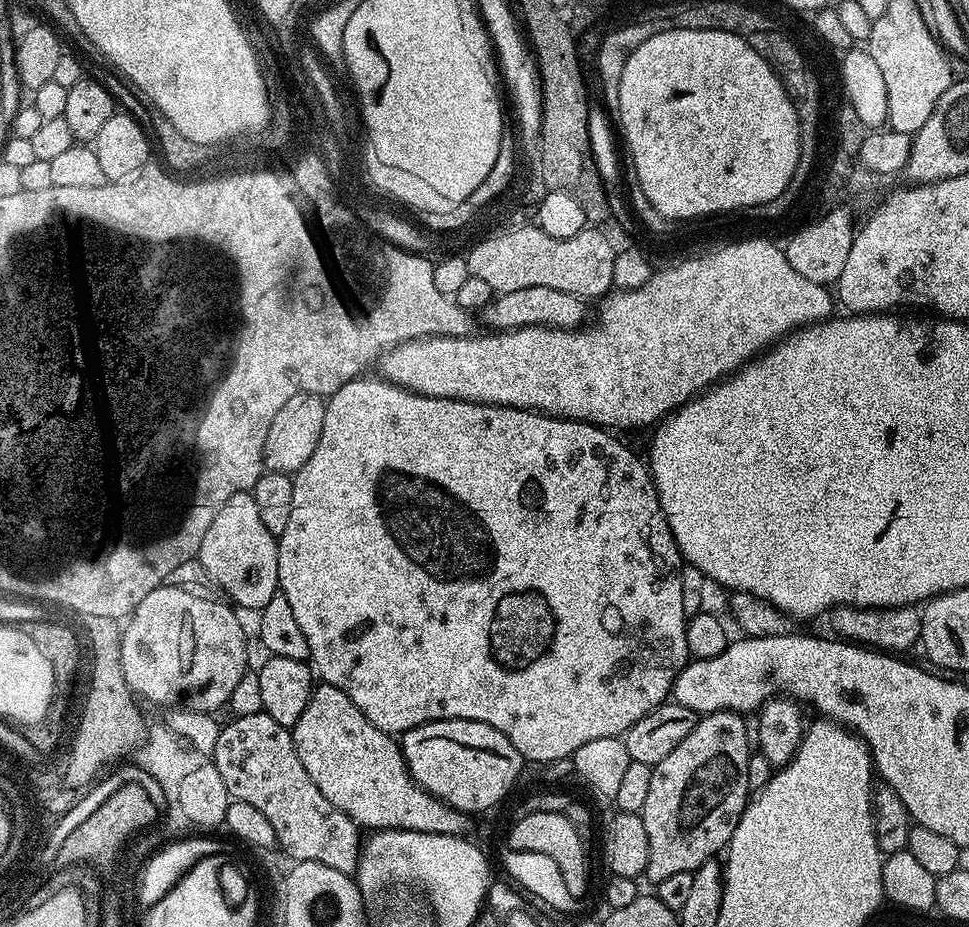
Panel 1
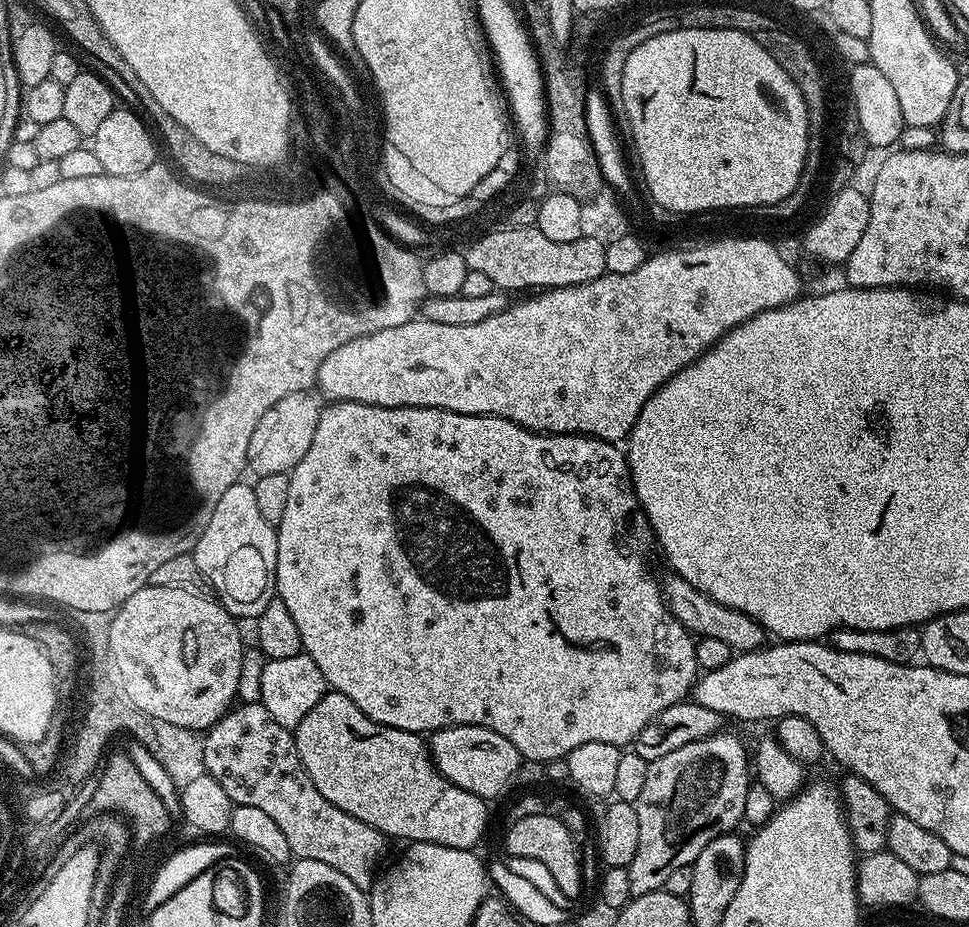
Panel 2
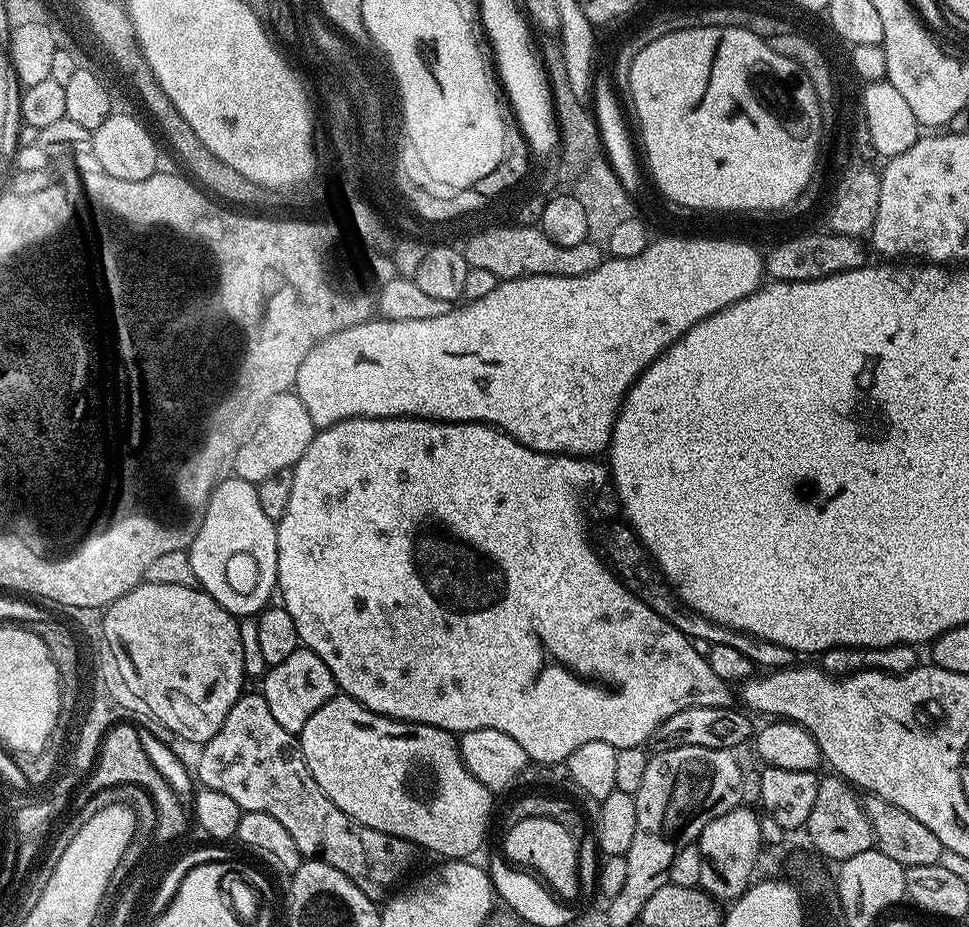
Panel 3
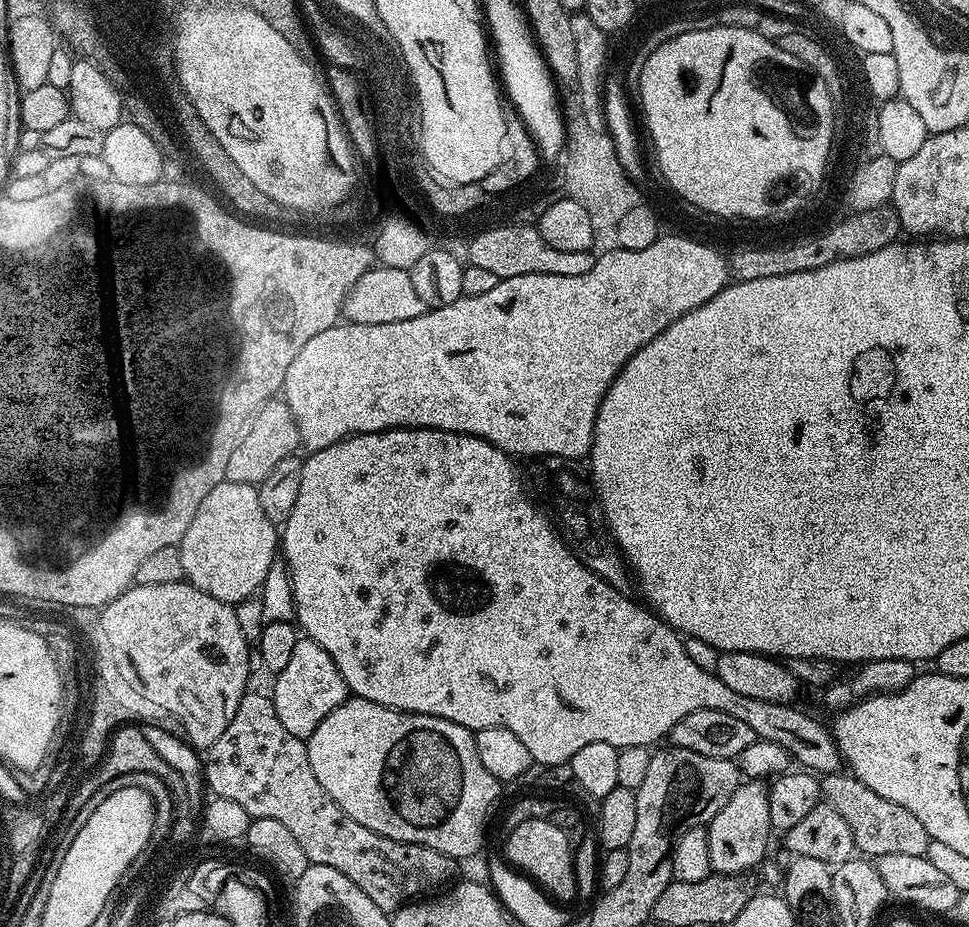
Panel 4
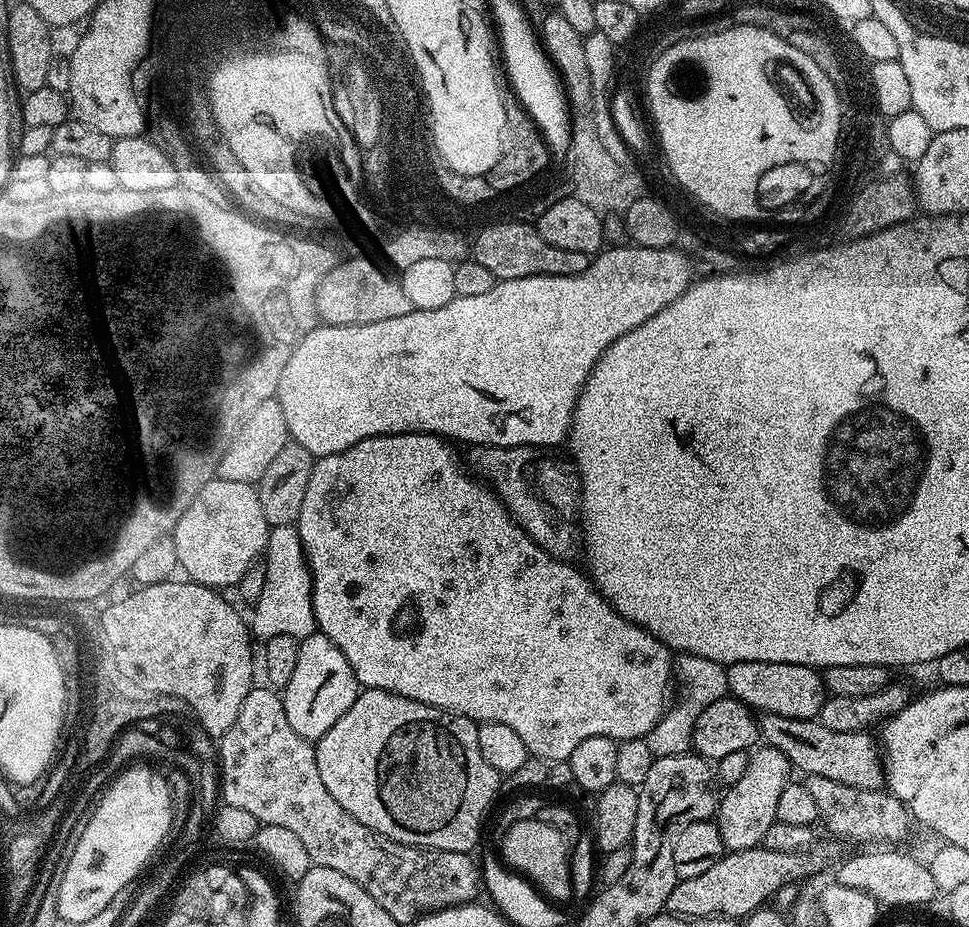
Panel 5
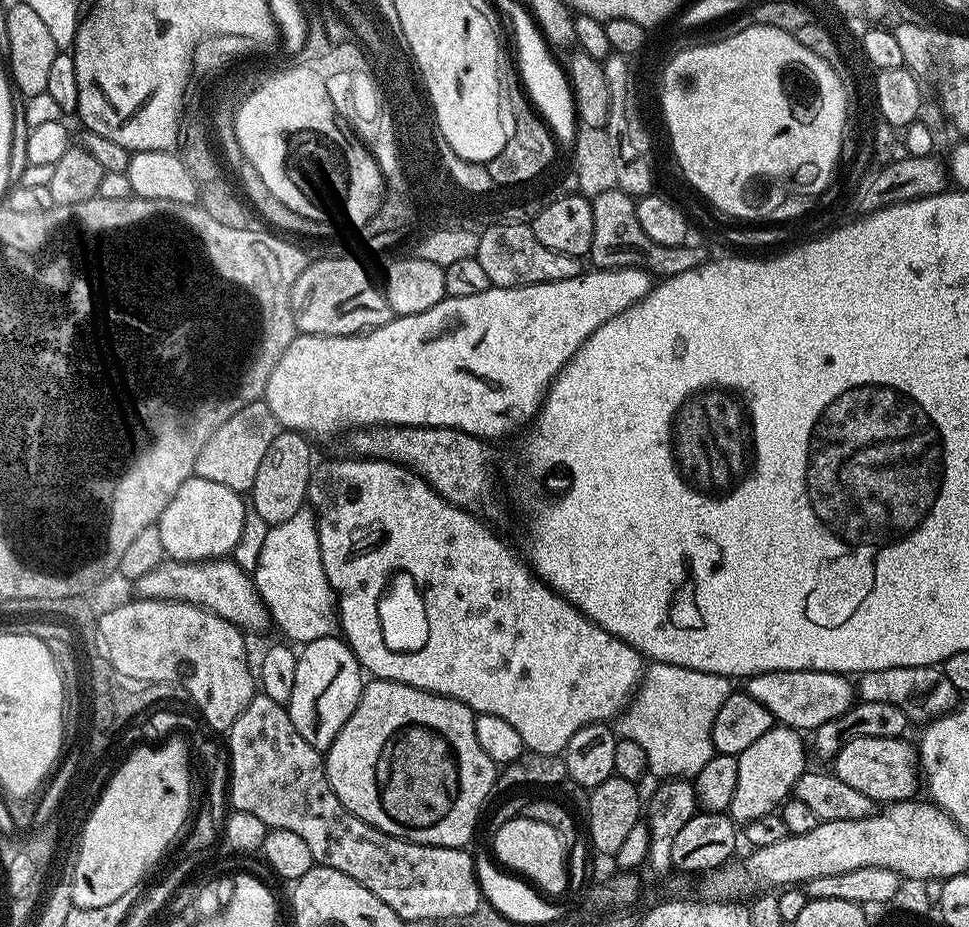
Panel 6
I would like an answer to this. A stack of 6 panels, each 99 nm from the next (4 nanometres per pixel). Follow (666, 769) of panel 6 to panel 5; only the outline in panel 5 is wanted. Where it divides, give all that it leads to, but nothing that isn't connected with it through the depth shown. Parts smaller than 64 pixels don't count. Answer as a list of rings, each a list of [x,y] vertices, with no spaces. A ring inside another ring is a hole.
[[[689,652],[679,653],[674,660],[674,672],[679,683],[680,680],[684,683],[684,689],[680,692],[680,701],[665,711],[664,716],[654,726],[654,730],[646,737],[653,757],[677,756],[688,752],[692,748],[694,722],[698,722],[698,714],[702,714],[702,710],[706,710],[710,702],[718,702],[723,696],[729,695],[725,665],[710,662],[710,658],[702,658]]]

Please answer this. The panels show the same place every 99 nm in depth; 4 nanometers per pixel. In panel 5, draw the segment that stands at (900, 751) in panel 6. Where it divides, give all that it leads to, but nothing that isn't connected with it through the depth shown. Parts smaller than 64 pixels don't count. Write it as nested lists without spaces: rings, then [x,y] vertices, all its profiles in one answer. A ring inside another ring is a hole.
[[[769,712],[759,717],[758,723],[760,740],[767,747],[782,750],[797,773],[830,778],[833,782],[842,782],[842,786],[858,786],[862,790],[885,787],[882,752],[868,732],[826,730],[819,719],[791,720]]]

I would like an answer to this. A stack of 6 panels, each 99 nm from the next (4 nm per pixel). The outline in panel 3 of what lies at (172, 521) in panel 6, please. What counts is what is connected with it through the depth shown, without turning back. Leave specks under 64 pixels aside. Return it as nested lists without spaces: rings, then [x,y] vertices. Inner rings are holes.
[[[235,474],[221,480],[208,500],[206,518],[187,553],[197,585],[237,618],[262,612],[277,589],[276,525],[263,513],[256,485]]]

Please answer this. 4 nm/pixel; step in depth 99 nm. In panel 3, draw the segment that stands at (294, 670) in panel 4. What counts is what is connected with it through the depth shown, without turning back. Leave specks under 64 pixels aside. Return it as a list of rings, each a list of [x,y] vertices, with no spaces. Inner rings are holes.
[[[303,646],[296,648],[294,654],[286,658],[286,662],[271,665],[264,673],[262,683],[262,695],[266,698],[266,706],[270,706],[270,714],[274,714],[274,719],[280,723],[282,730],[293,734],[300,733],[310,714],[314,714],[318,706],[331,700],[338,692],[334,674],[330,674],[326,662],[322,662],[318,654]]]

